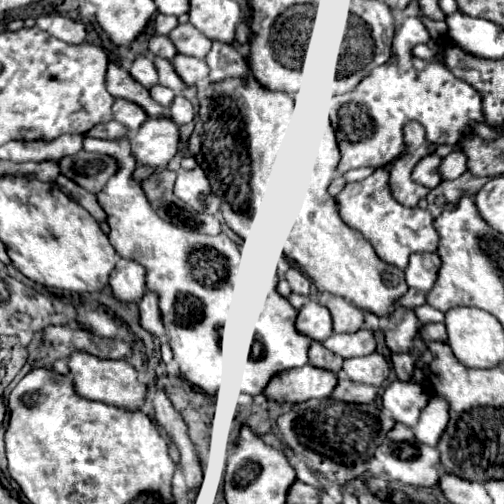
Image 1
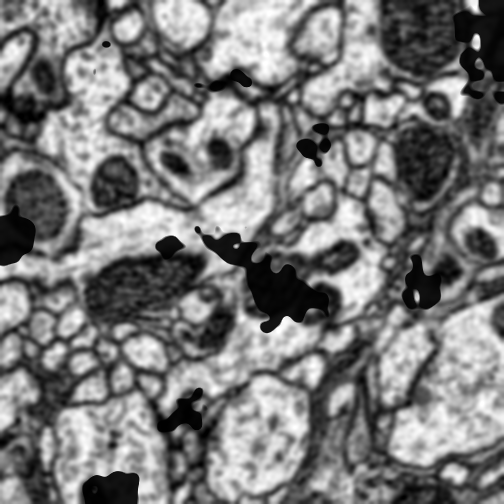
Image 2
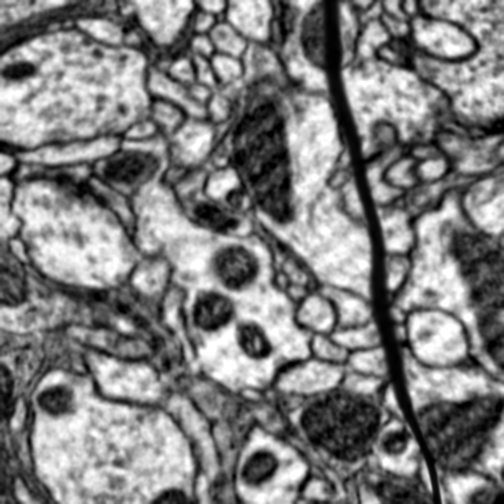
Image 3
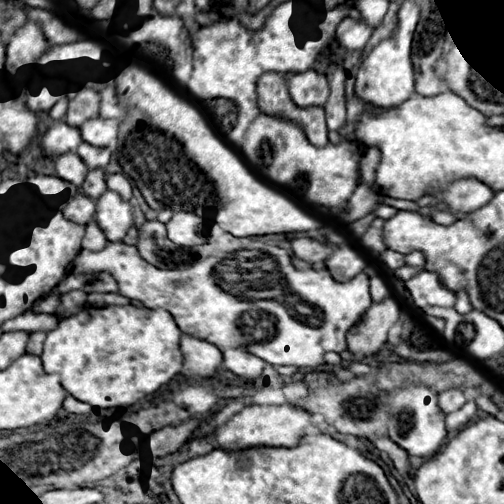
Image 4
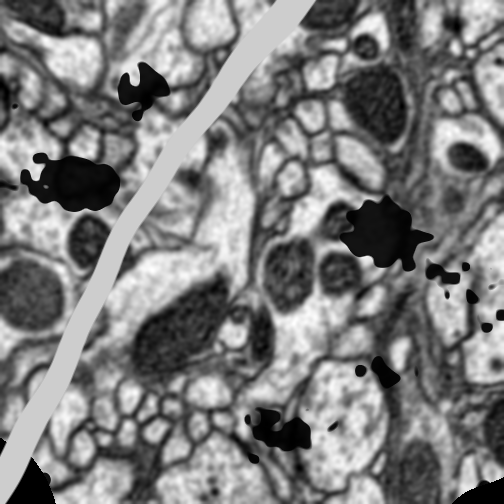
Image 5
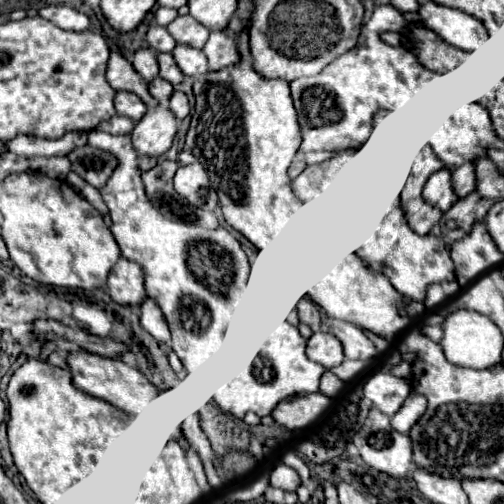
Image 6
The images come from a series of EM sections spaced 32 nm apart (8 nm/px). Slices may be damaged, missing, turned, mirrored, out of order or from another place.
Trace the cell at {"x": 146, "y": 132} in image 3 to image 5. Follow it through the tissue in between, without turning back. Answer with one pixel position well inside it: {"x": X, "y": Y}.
{"x": 223, "y": 420}

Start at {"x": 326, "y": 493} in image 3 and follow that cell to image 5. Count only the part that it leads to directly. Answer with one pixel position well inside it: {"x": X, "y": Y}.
{"x": 450, "y": 102}

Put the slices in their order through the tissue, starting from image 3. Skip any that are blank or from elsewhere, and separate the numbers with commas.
3, 1, 6, 5, 2, 4

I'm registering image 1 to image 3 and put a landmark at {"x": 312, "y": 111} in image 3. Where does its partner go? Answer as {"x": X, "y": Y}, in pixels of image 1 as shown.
{"x": 276, "y": 112}

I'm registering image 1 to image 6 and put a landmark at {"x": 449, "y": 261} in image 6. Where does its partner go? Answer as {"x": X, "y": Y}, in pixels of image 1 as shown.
{"x": 431, "y": 234}

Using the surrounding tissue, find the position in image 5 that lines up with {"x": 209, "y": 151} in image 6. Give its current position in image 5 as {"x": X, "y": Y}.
{"x": 200, "y": 331}

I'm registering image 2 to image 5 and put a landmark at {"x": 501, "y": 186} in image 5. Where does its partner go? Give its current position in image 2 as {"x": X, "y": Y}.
{"x": 496, "y": 279}

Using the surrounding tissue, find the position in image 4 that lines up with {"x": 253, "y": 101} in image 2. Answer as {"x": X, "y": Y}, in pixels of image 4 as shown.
{"x": 359, "y": 183}

